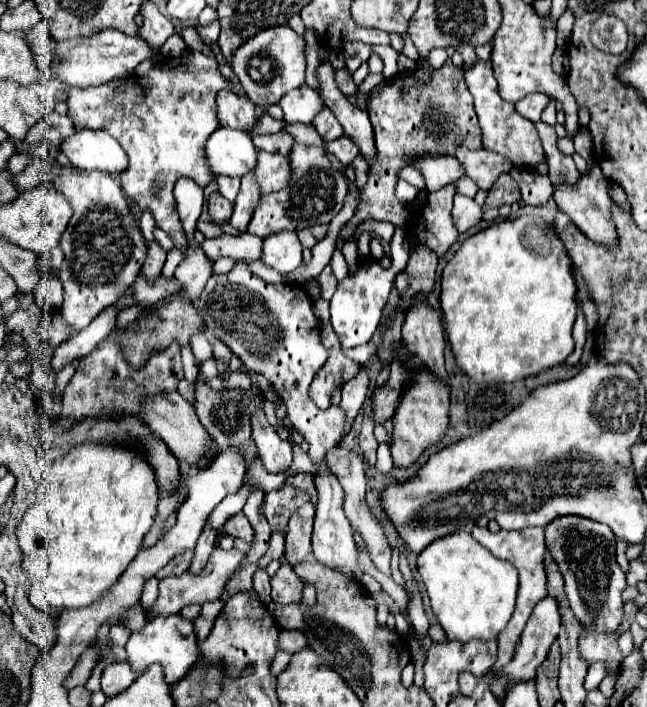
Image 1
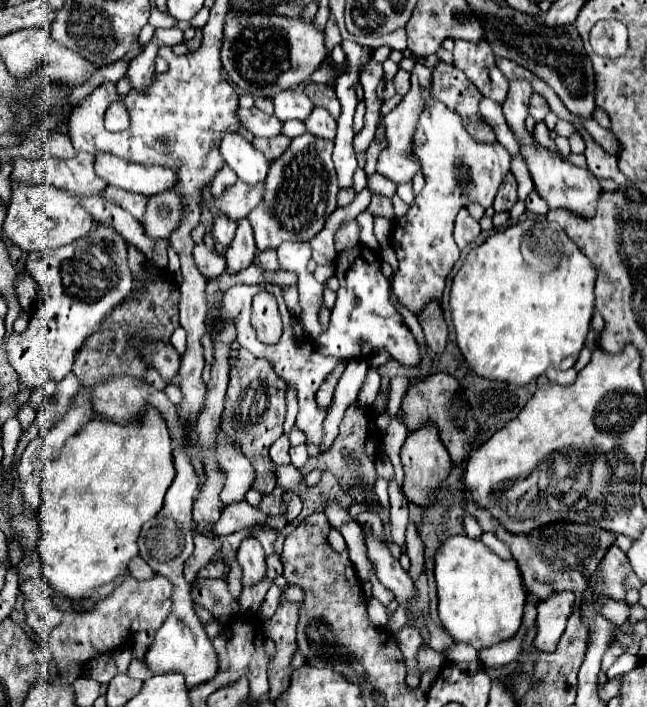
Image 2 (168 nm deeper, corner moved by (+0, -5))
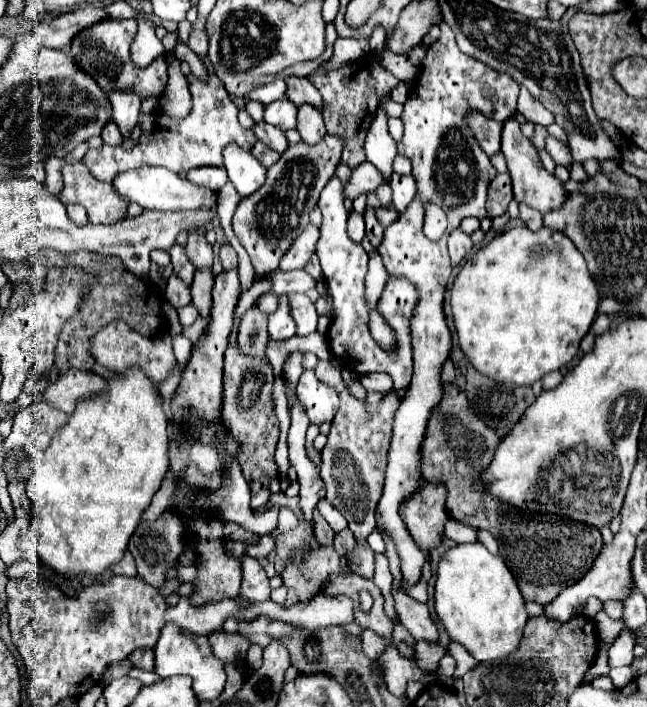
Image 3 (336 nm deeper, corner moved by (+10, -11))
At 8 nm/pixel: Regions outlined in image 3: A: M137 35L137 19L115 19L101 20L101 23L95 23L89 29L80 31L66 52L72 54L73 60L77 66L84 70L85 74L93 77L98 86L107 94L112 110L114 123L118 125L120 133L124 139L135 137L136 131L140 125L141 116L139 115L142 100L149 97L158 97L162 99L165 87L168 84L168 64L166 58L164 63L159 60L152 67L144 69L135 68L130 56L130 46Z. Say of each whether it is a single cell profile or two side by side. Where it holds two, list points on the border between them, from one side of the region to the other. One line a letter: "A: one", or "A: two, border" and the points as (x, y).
A: two, border (107, 94), (112, 90), (131, 90), (141, 100)

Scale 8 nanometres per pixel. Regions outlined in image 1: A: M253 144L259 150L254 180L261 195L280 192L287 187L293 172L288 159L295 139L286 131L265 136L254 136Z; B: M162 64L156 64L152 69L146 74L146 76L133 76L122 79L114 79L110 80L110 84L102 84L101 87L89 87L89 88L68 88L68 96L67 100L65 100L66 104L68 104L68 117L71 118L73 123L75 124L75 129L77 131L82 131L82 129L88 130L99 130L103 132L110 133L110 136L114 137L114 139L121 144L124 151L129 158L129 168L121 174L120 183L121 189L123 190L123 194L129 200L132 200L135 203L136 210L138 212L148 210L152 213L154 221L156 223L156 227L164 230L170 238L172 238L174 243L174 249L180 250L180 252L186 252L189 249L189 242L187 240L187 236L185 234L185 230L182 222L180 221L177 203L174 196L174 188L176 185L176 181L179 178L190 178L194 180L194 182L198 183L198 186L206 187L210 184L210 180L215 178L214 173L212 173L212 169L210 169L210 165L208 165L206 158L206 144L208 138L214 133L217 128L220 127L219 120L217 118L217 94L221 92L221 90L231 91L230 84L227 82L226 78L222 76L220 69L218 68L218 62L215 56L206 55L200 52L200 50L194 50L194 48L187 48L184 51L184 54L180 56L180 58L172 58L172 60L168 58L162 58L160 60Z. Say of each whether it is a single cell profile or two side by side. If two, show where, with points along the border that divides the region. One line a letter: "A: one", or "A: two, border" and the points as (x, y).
A: two, border (259, 151), (264, 150), (287, 156)
B: one

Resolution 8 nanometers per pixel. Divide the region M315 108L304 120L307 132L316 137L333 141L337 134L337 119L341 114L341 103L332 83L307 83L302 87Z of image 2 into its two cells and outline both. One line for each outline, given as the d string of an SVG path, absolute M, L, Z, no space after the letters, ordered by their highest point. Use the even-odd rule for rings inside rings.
M307 83L302 87L307 97L314 102L315 107L327 109L335 120L340 118L341 103L335 93L335 86L332 83Z
M315 107L310 116L303 121L307 132L316 137L333 141L337 134L337 120L331 117L327 109Z

